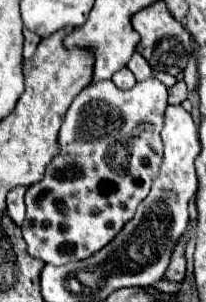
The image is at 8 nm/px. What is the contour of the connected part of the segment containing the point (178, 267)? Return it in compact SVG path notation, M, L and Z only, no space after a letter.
M181 236L175 250L173 250L173 256L171 256L171 264L163 276L163 280L169 280L169 282L177 282L181 284L183 278L185 278L185 272L187 272L187 262L185 262L185 246L187 246L187 238Z

